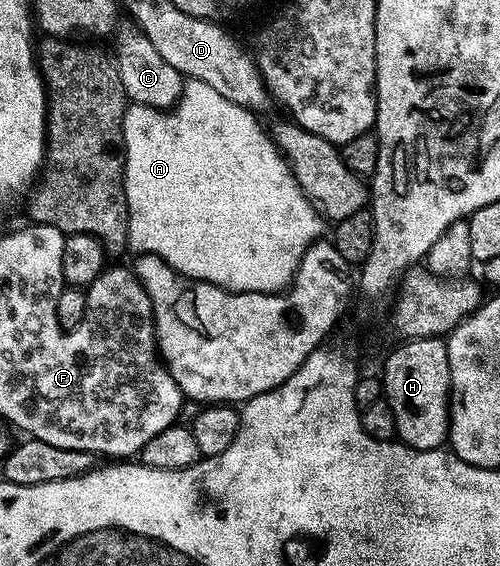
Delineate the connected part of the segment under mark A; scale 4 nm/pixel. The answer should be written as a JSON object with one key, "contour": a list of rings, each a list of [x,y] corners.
{"contour":[[[187,79],[184,82],[183,92],[170,109],[146,107],[140,103],[131,103],[128,106],[123,118],[123,149],[125,152],[123,184],[127,194],[127,206],[131,208],[127,241],[132,248],[136,247],[136,252],[165,253],[167,261],[183,275],[189,275],[192,279],[203,279],[206,283],[215,283],[218,287],[225,288],[226,291],[279,293],[296,278],[296,272],[303,262],[304,255],[322,236],[319,234],[323,231],[325,219],[302,185],[299,184],[290,162],[279,150],[274,138],[255,119],[258,118],[255,118],[246,108],[221,97],[221,93],[217,93],[217,89],[213,89],[213,85],[205,85],[205,81],[196,79]]]}

